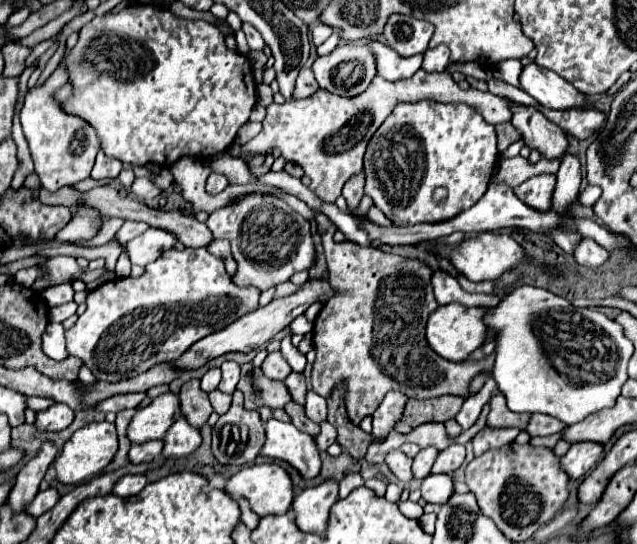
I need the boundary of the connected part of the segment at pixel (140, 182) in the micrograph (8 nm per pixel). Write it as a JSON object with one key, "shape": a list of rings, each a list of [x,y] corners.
{"shape":[[[144,177],[134,179],[134,183],[132,183],[132,191],[134,191],[140,199],[152,199],[152,197],[160,195],[160,189],[158,189],[152,181],[148,181],[148,179],[144,179]]]}

